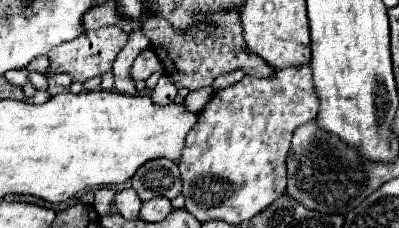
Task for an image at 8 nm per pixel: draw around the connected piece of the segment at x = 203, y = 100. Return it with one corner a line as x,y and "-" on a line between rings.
211,86
201,90
191,91
184,100
185,107
191,112
199,112
213,96
214,89

